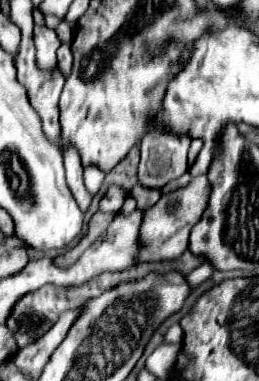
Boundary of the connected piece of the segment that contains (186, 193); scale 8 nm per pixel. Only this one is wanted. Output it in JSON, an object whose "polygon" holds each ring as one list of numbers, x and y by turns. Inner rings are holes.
{"polygon":[[205,174,193,178,187,188,163,194,161,200,153,208,149,208,143,216,143,224,139,232,139,252,135,264,167,262,179,258,187,250,191,228,199,222,203,210,207,208,207,196,209,196,209,182]]}

